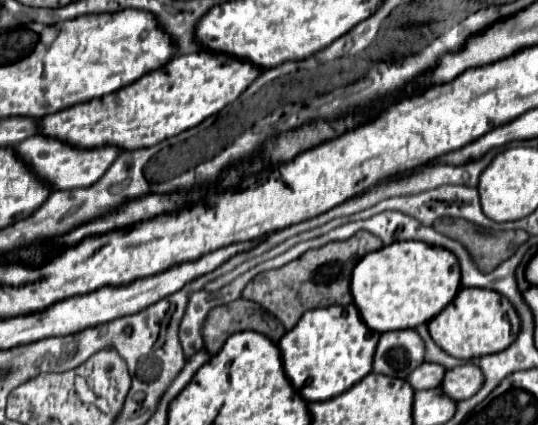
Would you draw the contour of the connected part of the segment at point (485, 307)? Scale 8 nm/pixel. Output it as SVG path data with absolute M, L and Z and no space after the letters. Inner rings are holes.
M460 288L458 296L446 306L444 312L428 320L428 332L432 340L450 356L460 360L478 358L484 354L496 354L512 344L520 330L520 320L512 304L494 290L486 288Z

